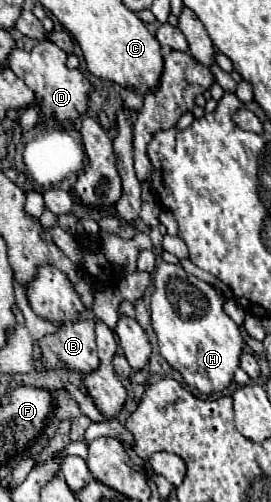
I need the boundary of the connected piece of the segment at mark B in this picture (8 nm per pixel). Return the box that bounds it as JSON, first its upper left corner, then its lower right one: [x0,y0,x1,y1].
[25,264,99,374]

